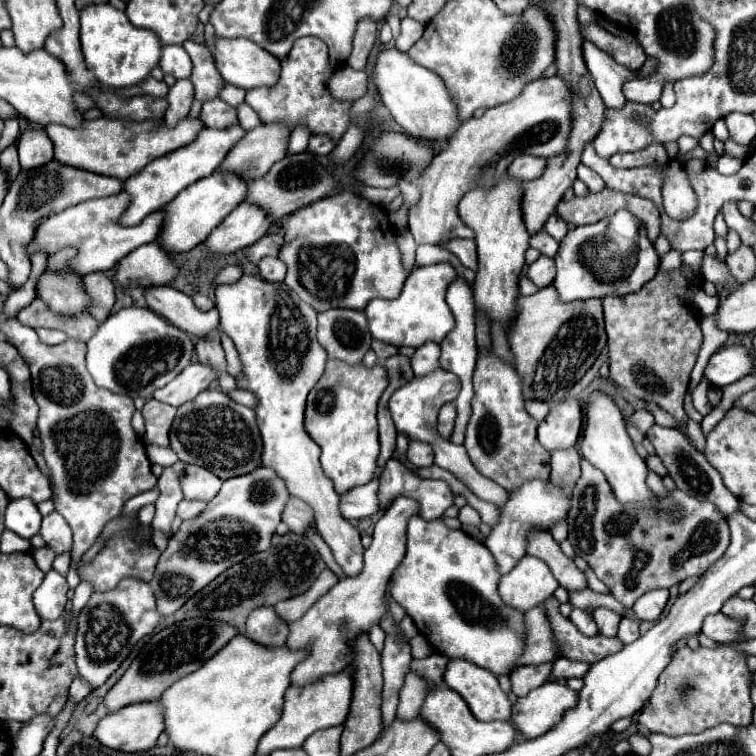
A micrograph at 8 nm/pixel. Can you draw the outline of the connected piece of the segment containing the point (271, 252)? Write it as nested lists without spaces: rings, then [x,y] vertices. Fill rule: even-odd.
[[[277,232],[267,234],[247,250],[247,258],[257,264],[263,256],[279,256],[279,248],[283,246],[283,242],[285,242],[283,236],[277,234]]]

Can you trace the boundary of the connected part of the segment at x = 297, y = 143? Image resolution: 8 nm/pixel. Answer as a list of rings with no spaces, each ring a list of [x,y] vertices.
[[[295,128],[291,132],[291,140],[289,140],[289,148],[287,154],[295,154],[295,152],[305,152],[307,150],[307,142],[309,142],[309,130],[307,128]]]

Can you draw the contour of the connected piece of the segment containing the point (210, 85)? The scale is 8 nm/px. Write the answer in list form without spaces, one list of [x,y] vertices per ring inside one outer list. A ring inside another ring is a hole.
[[[187,40],[183,44],[183,48],[189,52],[189,56],[193,60],[191,82],[195,86],[195,98],[199,102],[207,102],[211,98],[217,98],[219,90],[225,86],[225,80],[219,76],[215,62],[211,58],[211,52],[207,52],[207,46]]]

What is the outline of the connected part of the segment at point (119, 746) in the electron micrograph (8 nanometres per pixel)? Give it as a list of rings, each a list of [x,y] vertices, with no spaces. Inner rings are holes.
[[[141,702],[125,706],[113,714],[107,714],[99,720],[93,736],[107,748],[115,748],[121,752],[143,752],[155,746],[157,736],[163,732],[163,714],[159,702]]]

